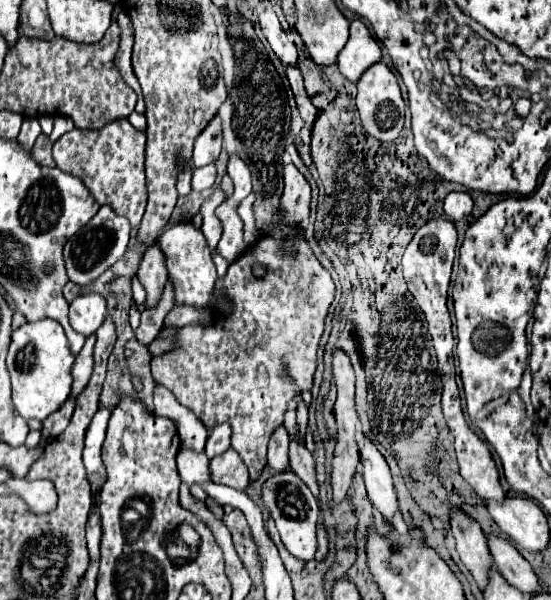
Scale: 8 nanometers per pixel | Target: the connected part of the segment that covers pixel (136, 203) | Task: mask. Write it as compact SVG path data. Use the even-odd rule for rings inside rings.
M124 119L112 121L112 125L100 131L72 129L54 143L52 151L58 169L82 179L100 205L110 205L116 213L126 217L132 227L138 227L148 201L144 181L144 147L146 133L134 129L128 119Z

